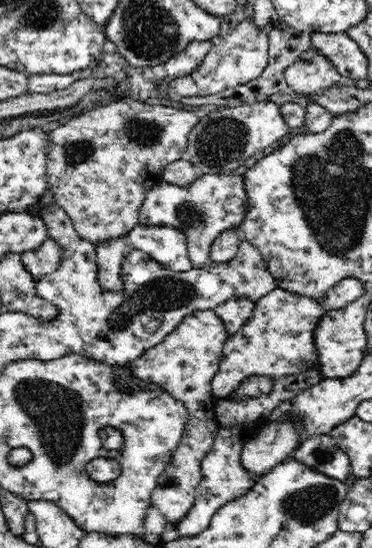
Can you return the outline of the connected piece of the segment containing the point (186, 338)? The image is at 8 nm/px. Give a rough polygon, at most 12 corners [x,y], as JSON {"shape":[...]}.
{"shape":[[191,313],[128,364],[186,406],[151,505],[176,524],[220,429],[211,381],[226,326]]}

